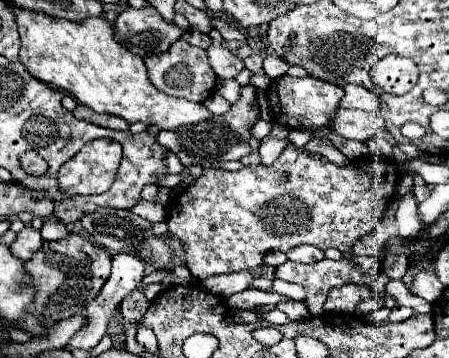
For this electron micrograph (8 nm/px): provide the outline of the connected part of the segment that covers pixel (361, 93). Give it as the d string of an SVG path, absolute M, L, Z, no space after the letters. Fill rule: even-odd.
M344 85L346 95L340 101L344 109L362 109L362 111L378 111L378 97L372 91L356 85Z

